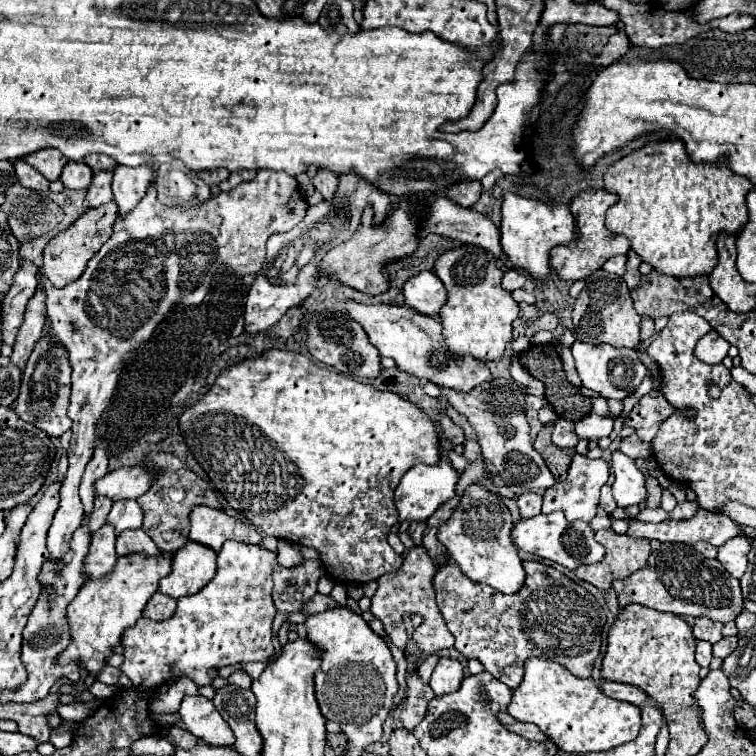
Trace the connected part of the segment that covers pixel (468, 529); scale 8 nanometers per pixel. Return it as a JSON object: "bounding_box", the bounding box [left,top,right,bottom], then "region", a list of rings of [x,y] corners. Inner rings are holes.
{"bounding_box":[438,485,526,593],"region":[[[472,485],[466,489],[448,523],[440,527],[438,539],[466,577],[478,583],[486,583],[500,593],[518,593],[526,579],[526,571],[522,567],[522,559],[518,557],[516,545],[510,539],[510,531],[512,517],[502,499],[480,485]]]}

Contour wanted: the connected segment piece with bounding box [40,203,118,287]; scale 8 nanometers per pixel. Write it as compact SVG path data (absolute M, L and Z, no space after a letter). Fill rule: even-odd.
M108 203L96 209L88 209L70 229L62 231L54 239L48 241L44 247L44 263L40 267L40 273L52 281L56 287L64 287L66 283L72 283L82 275L86 269L86 263L96 255L96 251L110 239L112 225L118 219L118 207L116 203Z

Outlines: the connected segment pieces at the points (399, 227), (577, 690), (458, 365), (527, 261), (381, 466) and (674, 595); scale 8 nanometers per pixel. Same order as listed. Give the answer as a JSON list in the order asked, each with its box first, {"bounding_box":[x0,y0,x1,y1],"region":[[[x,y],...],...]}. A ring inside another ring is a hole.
[{"bounding_box":[320,207,418,295],"region":[[[366,207],[366,213],[362,215],[362,229],[358,229],[358,233],[352,239],[348,239],[346,243],[334,247],[322,259],[320,267],[332,279],[338,279],[354,289],[368,293],[368,295],[378,295],[378,293],[388,289],[388,279],[386,279],[386,273],[382,267],[388,261],[398,259],[398,257],[406,257],[416,249],[416,231],[418,229],[416,229],[414,219],[402,209],[390,211],[386,221],[378,229],[370,229],[372,213],[374,211],[370,207]]]},{"bounding_box":[508,657,640,753],"region":[[[530,657],[524,671],[522,683],[514,689],[508,713],[518,721],[536,723],[558,749],[568,753],[608,751],[636,739],[640,731],[640,707],[604,695],[592,677],[576,677],[566,667],[540,657]]]},{"bounding_box":[346,299,492,391],"region":[[[352,299],[346,301],[346,313],[364,327],[364,331],[368,333],[372,345],[380,351],[380,355],[394,359],[398,369],[402,371],[408,371],[420,379],[428,379],[440,387],[452,387],[456,391],[470,391],[482,381],[492,379],[488,367],[482,361],[470,355],[454,359],[448,345],[444,343],[442,323],[438,317],[422,315],[406,305],[394,305],[394,303],[364,305]]]},{"bounding_box":[500,193,574,283],"region":[[[514,193],[504,195],[502,203],[502,227],[500,241],[508,261],[530,273],[538,283],[546,283],[550,277],[550,249],[556,245],[566,245],[574,239],[574,217],[566,205],[546,205],[542,201],[530,201]]]},{"bounding_box":[178,349,440,583],"region":[[[268,349],[260,357],[250,357],[240,363],[230,365],[228,369],[222,369],[214,381],[214,385],[208,389],[208,393],[202,395],[200,401],[196,401],[192,407],[188,407],[180,419],[178,419],[182,437],[192,451],[194,459],[202,465],[214,487],[222,493],[222,497],[228,501],[228,505],[236,511],[240,511],[252,525],[262,529],[266,535],[274,535],[284,541],[292,541],[298,545],[314,547],[322,555],[322,565],[326,567],[326,573],[338,581],[338,583],[368,583],[376,581],[386,573],[398,571],[402,565],[402,557],[388,545],[386,537],[392,531],[392,527],[400,521],[398,511],[394,507],[394,491],[402,479],[402,475],[412,469],[418,463],[436,465],[440,461],[440,443],[434,423],[410,401],[402,399],[400,395],[394,395],[390,391],[378,391],[366,383],[354,381],[342,373],[330,371],[326,367],[318,367],[310,361],[310,357],[292,353],[292,351],[280,351],[280,349]]]},{"bounding_box":[612,543,744,623],"region":[[[662,543],[656,551],[650,553],[648,565],[644,569],[626,579],[614,581],[612,589],[616,591],[620,607],[626,607],[628,603],[640,603],[658,611],[708,617],[720,623],[734,621],[744,609],[738,579],[728,577],[718,559],[706,559],[686,543]]]}]

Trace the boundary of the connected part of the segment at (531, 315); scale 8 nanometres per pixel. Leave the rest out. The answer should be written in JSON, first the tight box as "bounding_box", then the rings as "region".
{"bounding_box":[514,303,540,329],"region":[[[520,303],[520,315],[518,315],[518,319],[514,321],[514,327],[518,329],[520,325],[526,325],[528,321],[536,319],[538,315],[540,315],[540,311],[536,309],[536,305],[528,305],[528,303]]]}

